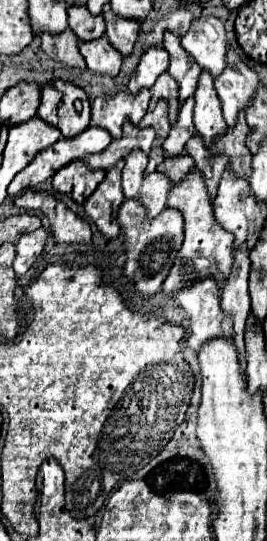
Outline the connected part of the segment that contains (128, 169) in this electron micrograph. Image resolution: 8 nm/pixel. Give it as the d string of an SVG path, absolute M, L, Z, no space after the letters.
M135 149L125 159L123 167L123 195L125 199L137 199L149 217L157 217L167 205L167 193L171 189L169 177L163 173L145 175L147 155Z

